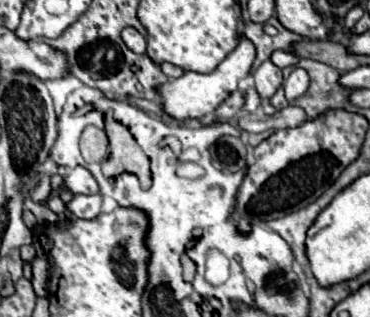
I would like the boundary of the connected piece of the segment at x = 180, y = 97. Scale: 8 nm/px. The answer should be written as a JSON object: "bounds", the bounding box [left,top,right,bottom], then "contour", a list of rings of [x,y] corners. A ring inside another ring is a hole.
{"bounds":[159,38,255,120],"contour":[[[241,38],[237,48],[209,74],[199,74],[199,72],[185,72],[181,78],[177,80],[169,80],[165,84],[159,86],[161,98],[163,98],[163,108],[169,116],[173,116],[175,120],[187,120],[187,118],[205,118],[209,114],[213,114],[219,104],[223,100],[229,98],[231,92],[237,90],[239,82],[251,72],[255,60],[255,44],[249,38]]]}

